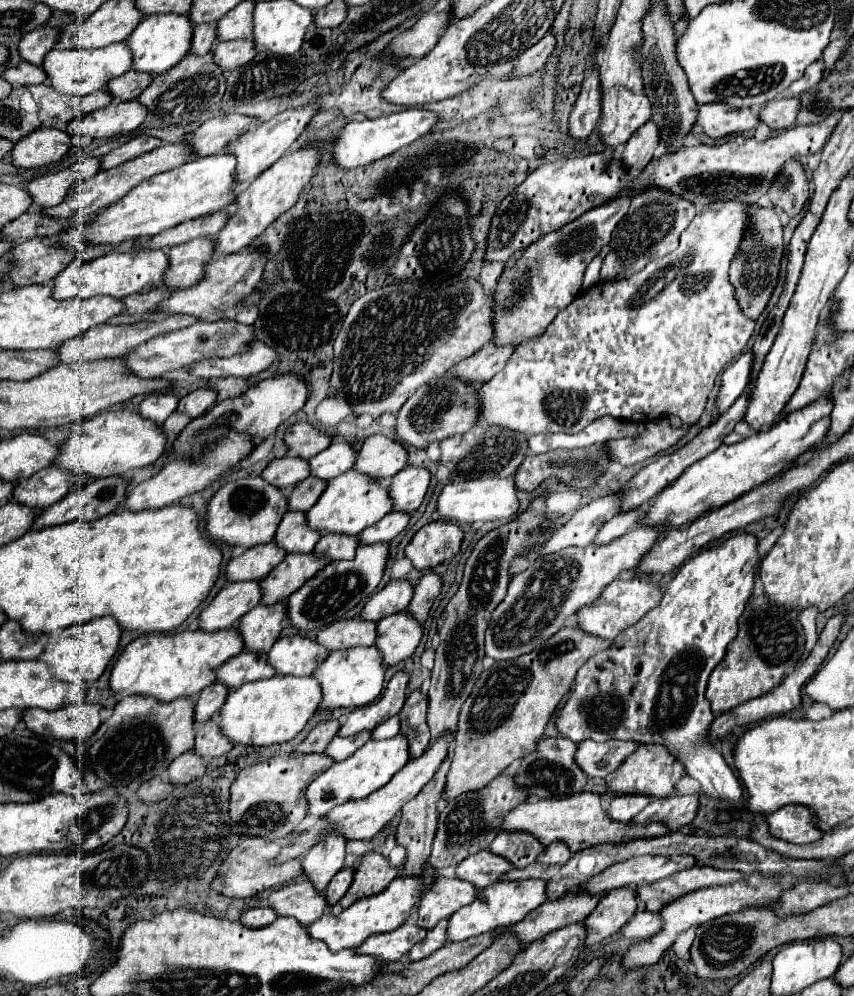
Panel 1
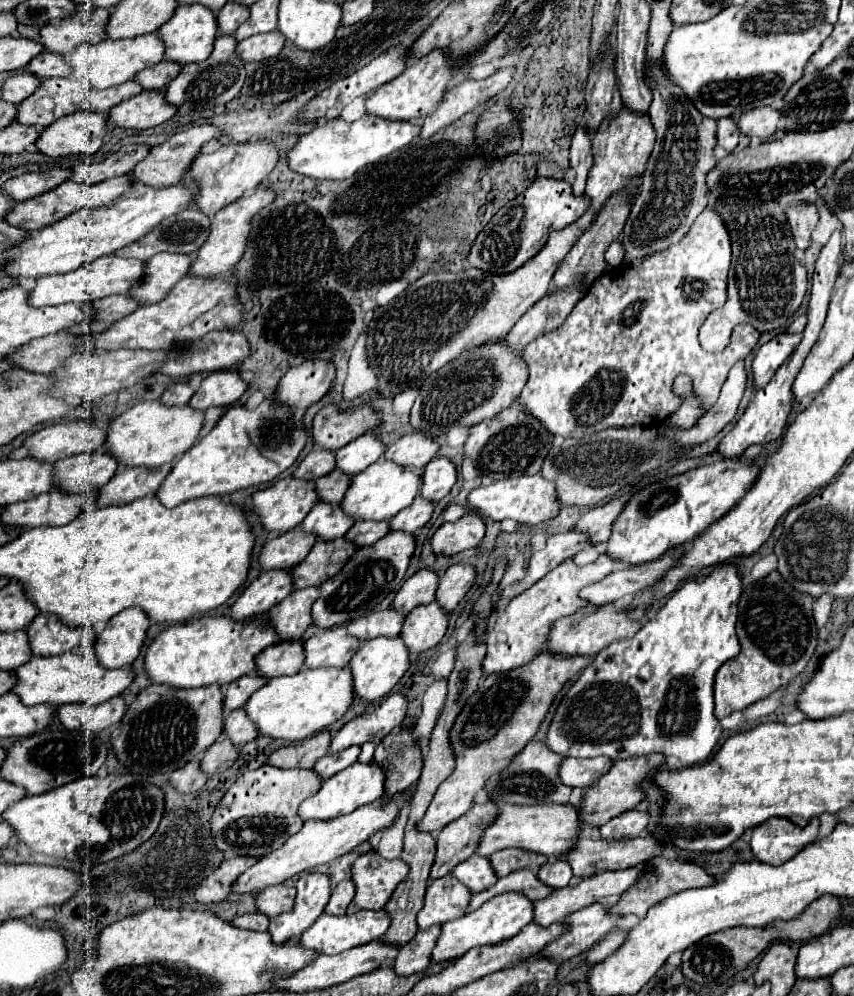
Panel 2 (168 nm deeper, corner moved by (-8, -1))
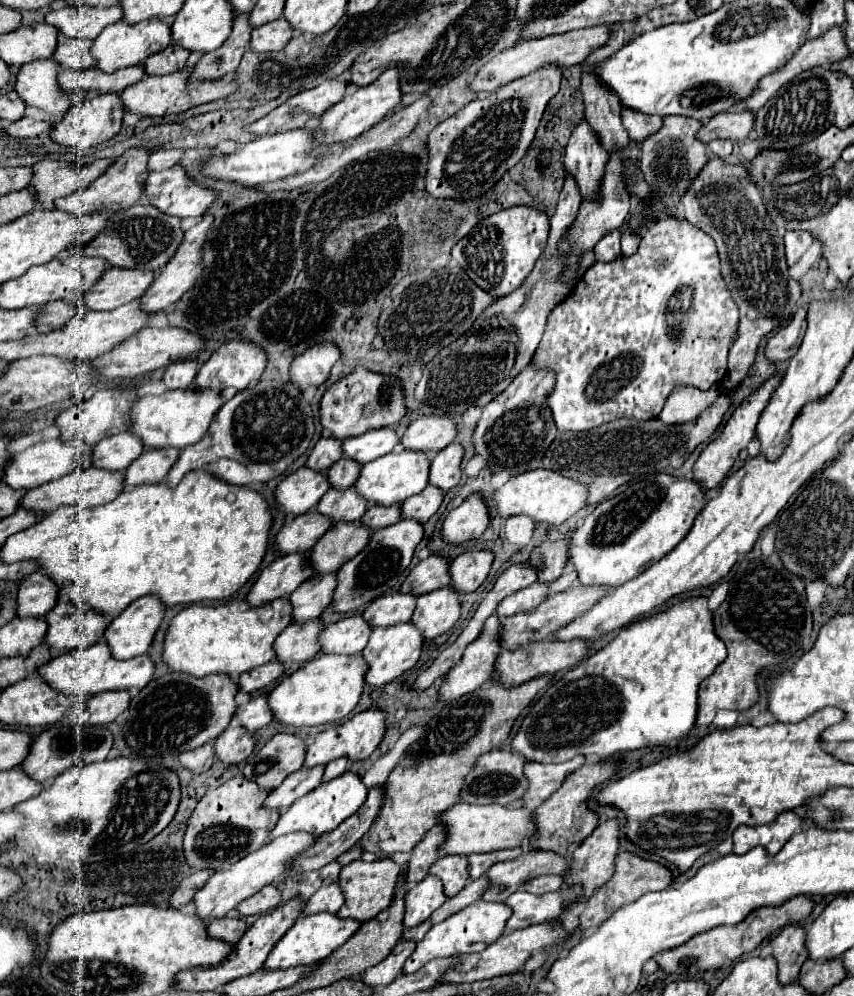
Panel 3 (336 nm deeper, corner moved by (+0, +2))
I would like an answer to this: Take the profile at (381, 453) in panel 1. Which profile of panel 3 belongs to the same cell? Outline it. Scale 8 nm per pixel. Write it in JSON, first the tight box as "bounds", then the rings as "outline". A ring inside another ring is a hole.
{"bounds":[401,415,457,455],"outline":[[[425,415],[415,419],[407,433],[401,439],[405,449],[417,449],[433,455],[435,451],[445,449],[457,439],[457,425],[451,417],[445,415]]]}

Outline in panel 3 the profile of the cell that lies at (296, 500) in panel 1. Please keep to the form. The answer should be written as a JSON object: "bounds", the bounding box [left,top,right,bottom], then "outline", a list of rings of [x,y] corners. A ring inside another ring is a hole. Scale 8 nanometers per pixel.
{"bounds":[329,459,361,489],"outline":[[[339,459],[331,469],[329,469],[329,481],[331,481],[331,487],[339,487],[339,489],[347,489],[351,487],[357,477],[359,477],[359,471],[361,471],[361,465],[353,459]]]}

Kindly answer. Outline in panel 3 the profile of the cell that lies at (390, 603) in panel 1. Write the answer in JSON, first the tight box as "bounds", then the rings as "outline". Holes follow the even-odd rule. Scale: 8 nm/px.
{"bounds":[401,555,449,593],"outline":[[[429,555],[425,561],[417,563],[407,575],[401,591],[405,593],[429,593],[449,585],[449,561],[441,555]]]}

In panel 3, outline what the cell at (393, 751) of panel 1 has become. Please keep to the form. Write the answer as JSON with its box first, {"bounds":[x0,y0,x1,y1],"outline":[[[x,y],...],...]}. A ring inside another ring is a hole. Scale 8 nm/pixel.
{"bounds":[269,773,367,841],"outline":[[[343,773],[341,777],[321,783],[317,789],[313,789],[311,793],[307,793],[305,797],[297,799],[277,821],[273,833],[269,835],[269,841],[287,835],[287,833],[295,833],[295,831],[305,831],[311,833],[313,837],[321,837],[325,833],[331,833],[333,829],[337,829],[347,817],[355,815],[357,809],[365,803],[367,799],[367,787],[363,785],[363,781],[353,775],[353,773]]]}

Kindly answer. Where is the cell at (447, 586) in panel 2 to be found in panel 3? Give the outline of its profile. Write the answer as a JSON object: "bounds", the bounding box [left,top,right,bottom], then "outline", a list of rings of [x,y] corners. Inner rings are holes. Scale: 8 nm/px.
{"bounds":[451,549,493,595],"outline":[[[471,549],[451,561],[451,583],[459,595],[475,591],[489,575],[493,563],[493,551]]]}

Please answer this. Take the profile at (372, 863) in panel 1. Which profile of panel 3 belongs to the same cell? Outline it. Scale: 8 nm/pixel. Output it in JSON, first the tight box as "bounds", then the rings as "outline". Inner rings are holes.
{"bounds":[337,859,401,923],"outline":[[[383,859],[383,861],[353,861],[349,865],[345,865],[341,869],[341,877],[339,877],[339,887],[345,895],[345,905],[337,911],[337,917],[343,919],[355,919],[359,923],[365,923],[373,917],[377,917],[381,911],[385,911],[393,897],[395,897],[395,887],[397,887],[397,879],[399,879],[401,867],[391,861],[391,859]]]}

